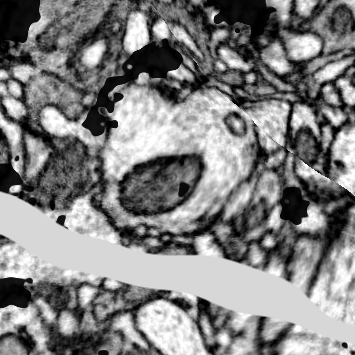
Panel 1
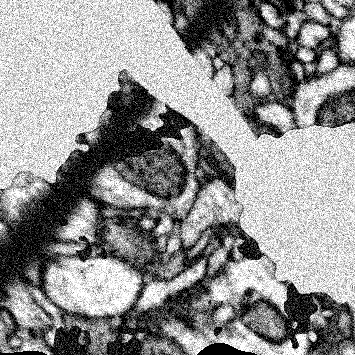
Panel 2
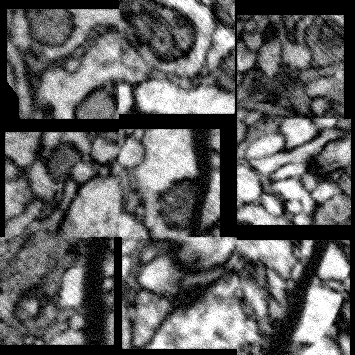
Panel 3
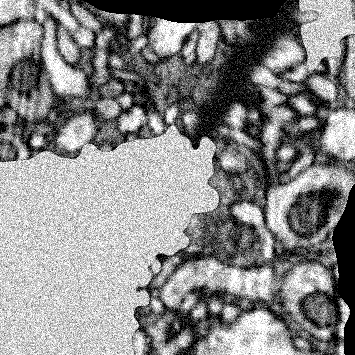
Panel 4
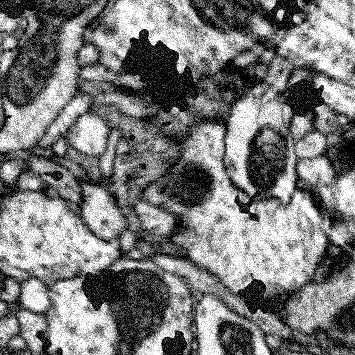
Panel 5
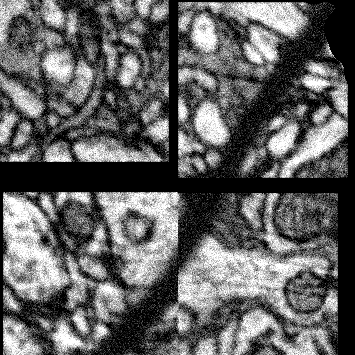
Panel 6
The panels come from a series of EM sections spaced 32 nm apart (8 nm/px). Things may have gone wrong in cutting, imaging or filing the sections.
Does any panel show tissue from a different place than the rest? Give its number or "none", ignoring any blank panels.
5

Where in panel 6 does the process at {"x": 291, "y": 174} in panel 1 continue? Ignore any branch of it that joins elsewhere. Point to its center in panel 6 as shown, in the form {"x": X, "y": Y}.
{"x": 81, "y": 291}

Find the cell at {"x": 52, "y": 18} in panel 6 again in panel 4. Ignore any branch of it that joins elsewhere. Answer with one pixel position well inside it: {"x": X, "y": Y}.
{"x": 69, "y": 48}

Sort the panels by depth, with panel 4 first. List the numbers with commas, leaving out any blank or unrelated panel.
4, 2, 3, 1, 6

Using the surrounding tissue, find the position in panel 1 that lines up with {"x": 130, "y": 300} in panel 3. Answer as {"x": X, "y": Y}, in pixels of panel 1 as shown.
{"x": 285, "y": 253}

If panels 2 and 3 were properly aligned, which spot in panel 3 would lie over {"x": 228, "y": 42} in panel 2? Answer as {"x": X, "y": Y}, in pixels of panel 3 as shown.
{"x": 28, "y": 323}

